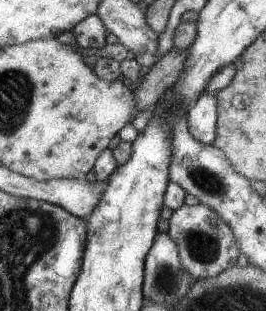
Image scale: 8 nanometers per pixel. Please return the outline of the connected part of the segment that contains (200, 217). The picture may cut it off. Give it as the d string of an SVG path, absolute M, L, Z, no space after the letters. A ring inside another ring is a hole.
M182 204L175 209L167 220L167 234L178 247L178 259L182 271L186 271L194 280L212 278L221 271L235 265L240 251L234 241L230 227L206 205Z

